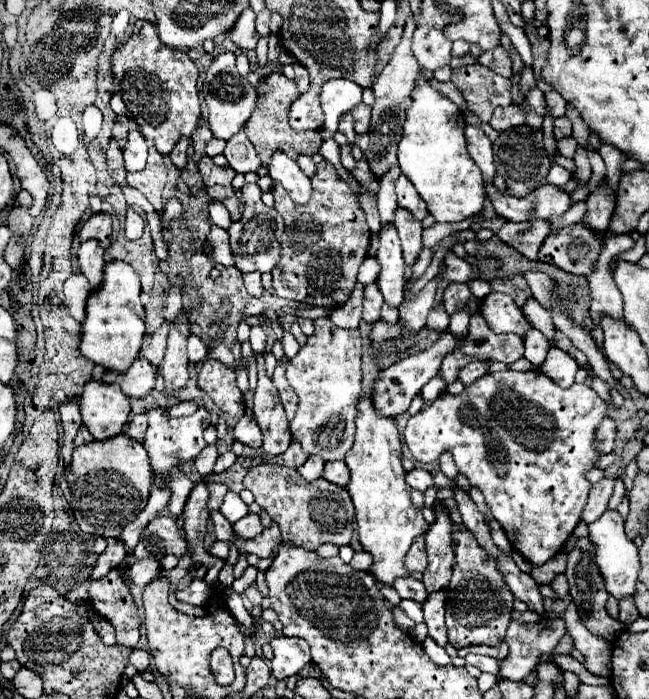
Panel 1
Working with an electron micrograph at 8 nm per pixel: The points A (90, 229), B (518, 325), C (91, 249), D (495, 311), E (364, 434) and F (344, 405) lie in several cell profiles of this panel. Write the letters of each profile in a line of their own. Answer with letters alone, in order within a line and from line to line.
A
B D
C
E
F

